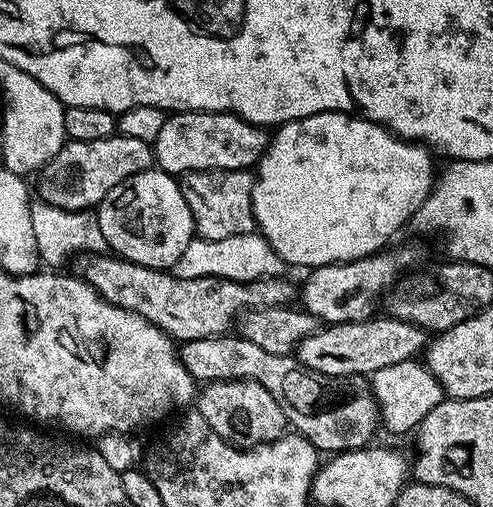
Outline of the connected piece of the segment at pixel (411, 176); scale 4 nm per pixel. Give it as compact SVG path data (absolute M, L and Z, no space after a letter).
M319 112L313 116L304 116L301 120L281 124L275 129L275 132L269 139L268 149L254 168L254 190L252 191L254 218L260 235L266 237L273 250L284 260L285 265L297 264L298 267L304 268L303 270L311 270L327 264L345 264L348 260L361 260L367 256L375 256L403 224L405 227L411 221L418 206L422 206L422 202L432 193L432 185L438 175L438 168L432 165L433 153L425 145L402 140L399 136L389 132L383 124L375 124L355 114Z

